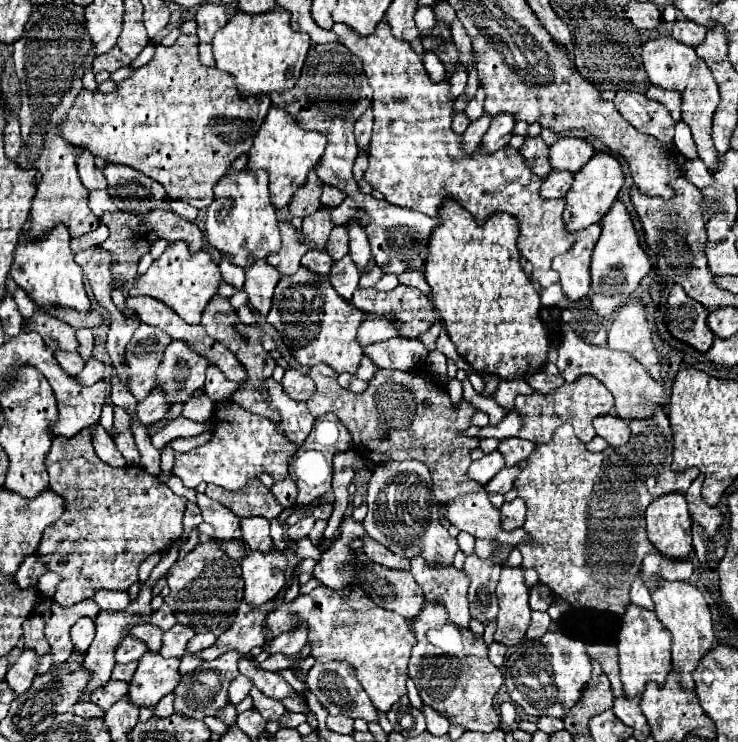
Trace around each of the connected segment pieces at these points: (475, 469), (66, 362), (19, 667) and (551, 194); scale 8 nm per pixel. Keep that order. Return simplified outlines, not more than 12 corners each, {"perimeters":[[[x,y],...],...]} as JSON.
{"perimeters":[[[494,450],[472,462],[468,476],[486,484],[502,468],[504,456]],[[54,352],[62,370],[70,376],[86,366],[78,352]],[[24,650],[6,674],[16,694],[24,694],[40,664],[34,650]],[[568,170],[550,172],[540,188],[544,198],[562,198],[572,186]]]}

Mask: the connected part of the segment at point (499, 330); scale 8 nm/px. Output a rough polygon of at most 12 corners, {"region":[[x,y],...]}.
{"region":[[446,198],[424,276],[478,374],[548,361],[520,224]]}

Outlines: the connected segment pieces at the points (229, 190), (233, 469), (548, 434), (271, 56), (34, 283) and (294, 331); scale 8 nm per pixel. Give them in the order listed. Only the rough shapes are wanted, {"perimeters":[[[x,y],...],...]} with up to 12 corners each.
{"perimeters":[[[266,170],[226,172],[206,240],[246,268],[280,248]],[[216,402],[212,438],[174,474],[238,492],[288,476],[298,444],[274,422]],[[586,374],[548,394],[516,396],[536,446],[572,424],[582,442],[592,420],[614,412],[614,398]],[[236,12],[216,32],[216,68],[242,94],[294,88],[310,36],[290,12]],[[20,232],[12,280],[36,306],[90,310],[70,232]],[[304,266],[266,316],[300,364],[354,374],[366,312]]]}

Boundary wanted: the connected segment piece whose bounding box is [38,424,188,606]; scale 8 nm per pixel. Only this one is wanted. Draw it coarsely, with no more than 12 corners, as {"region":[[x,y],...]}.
{"region":[[98,424],[56,436],[66,500],[38,554],[54,600],[128,590],[184,532],[186,498],[142,466],[114,468]]}

